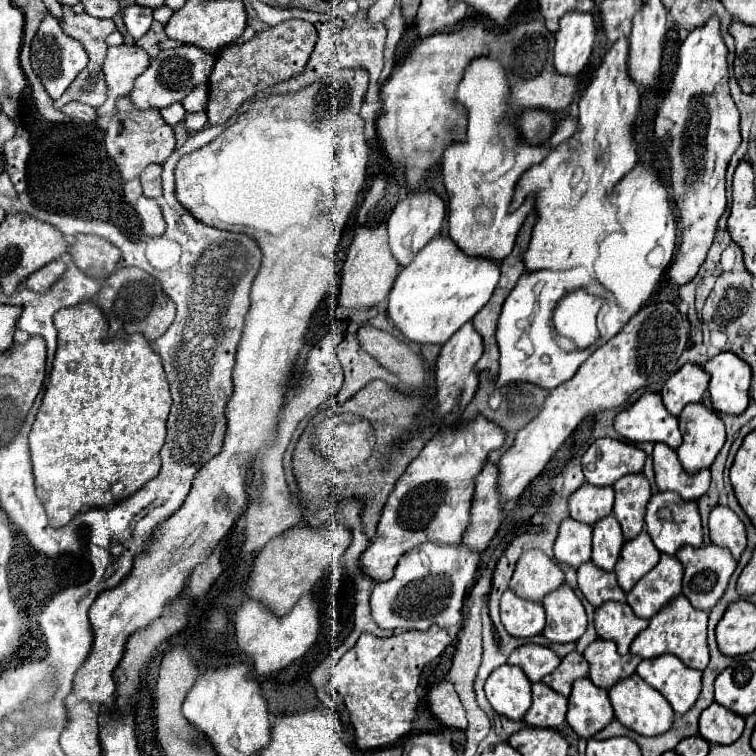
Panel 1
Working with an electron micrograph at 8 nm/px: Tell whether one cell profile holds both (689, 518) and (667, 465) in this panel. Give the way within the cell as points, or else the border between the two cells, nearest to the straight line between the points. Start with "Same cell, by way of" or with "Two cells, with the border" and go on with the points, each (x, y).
Two cells, with the border (659, 491), (670, 491), (679, 494), (685, 501), (697, 501)

